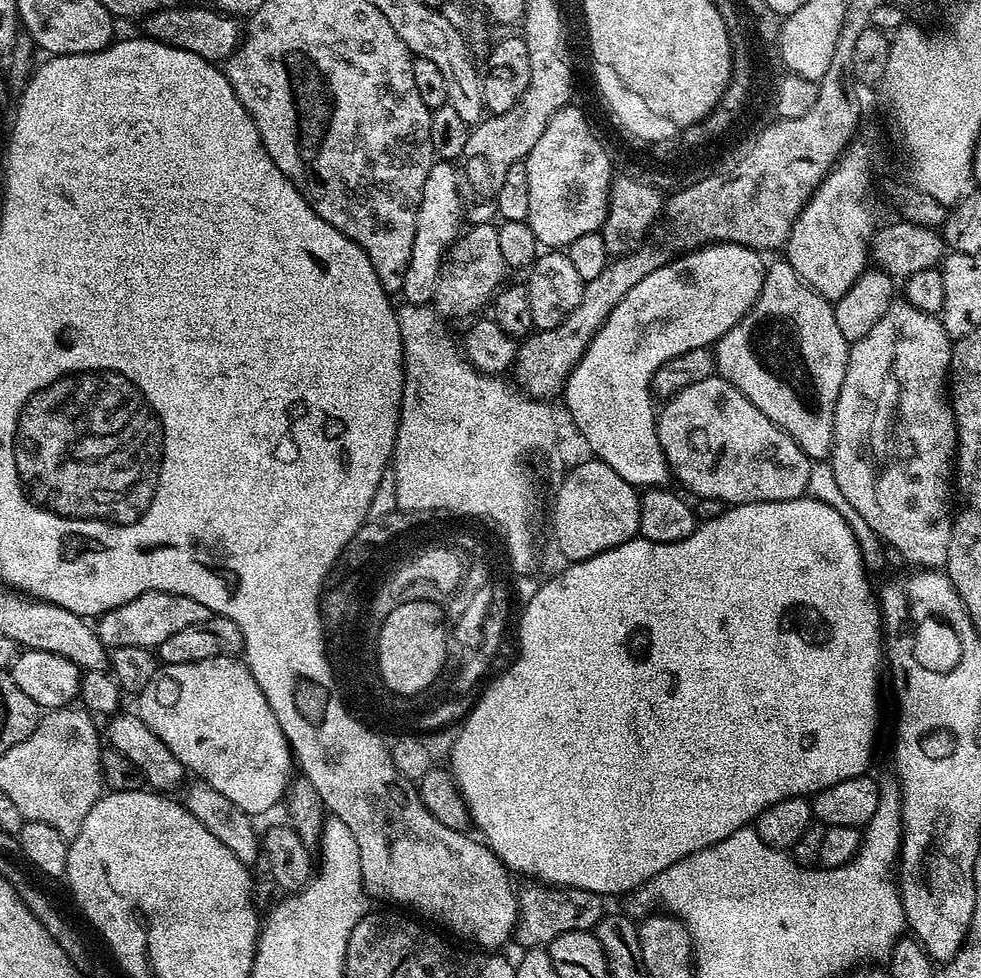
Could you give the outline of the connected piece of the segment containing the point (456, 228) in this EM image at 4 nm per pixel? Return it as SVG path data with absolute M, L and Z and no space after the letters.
M433 163L430 174L426 174L426 186L422 190L418 226L414 230L414 250L410 250L410 266L406 266L403 299L410 304L427 305L435 297L436 283L444 256L448 248L462 231L460 216L465 215L465 205L460 203L458 172L451 163Z

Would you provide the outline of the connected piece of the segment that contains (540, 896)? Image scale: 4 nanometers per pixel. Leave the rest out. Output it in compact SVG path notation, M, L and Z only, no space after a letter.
M528 882L518 892L518 907L516 909L515 943L521 944L521 949L543 948L554 942L558 934L570 934L570 930L590 932L606 915L605 897L590 890L577 888L557 888L539 882Z

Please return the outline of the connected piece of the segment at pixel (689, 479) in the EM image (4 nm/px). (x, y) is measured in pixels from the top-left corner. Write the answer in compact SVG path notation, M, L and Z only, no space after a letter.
M714 374L702 382L694 382L694 386L686 386L686 390L682 390L678 394L667 397L665 404L668 405L666 405L665 408L661 407L659 409L656 418L658 442L666 454L669 473L674 477L674 480L677 480L677 482L681 484L679 487L683 489L685 493L693 492L693 497L701 500L721 500L724 505L731 506L733 504L793 500L794 498L805 495L805 493L809 491L808 483L812 480L813 461L809 460L808 455L800 449L798 442L794 442L794 438L790 438L790 434L786 434L778 426L774 426L774 422L770 422L770 418L766 418L766 414L762 414L762 410L758 410L758 406L754 406L754 402L750 402L731 382L723 380L719 374Z

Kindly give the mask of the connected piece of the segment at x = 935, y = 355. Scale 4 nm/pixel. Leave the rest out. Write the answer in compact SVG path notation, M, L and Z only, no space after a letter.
M894 302L874 322L874 326L862 338L849 347L846 362L846 378L842 378L842 390L838 394L838 406L834 410L834 442L832 443L832 480L840 496L864 519L864 524L876 536L881 536L887 547L902 552L909 565L920 570L940 570L948 563L948 547L954 519L954 461L956 459L956 416L950 399L950 369L954 340L944 329L939 315L931 316L907 302Z

